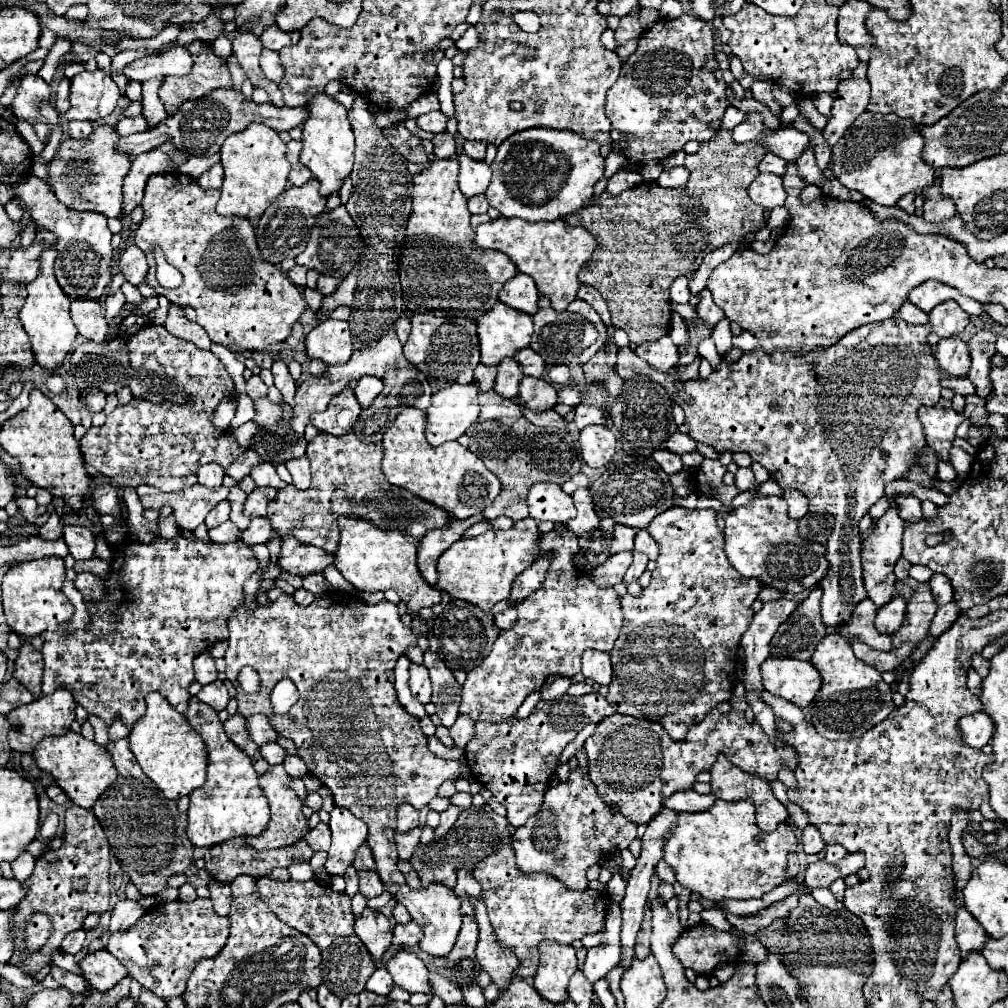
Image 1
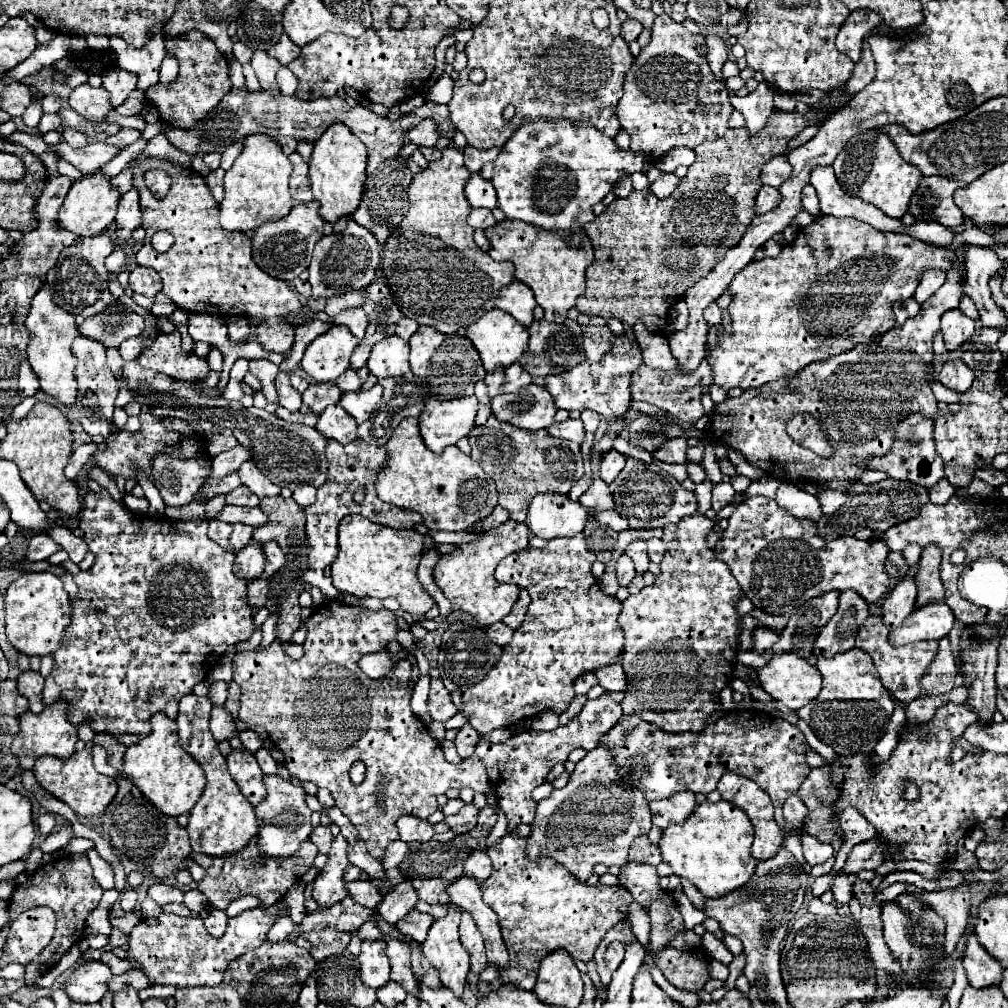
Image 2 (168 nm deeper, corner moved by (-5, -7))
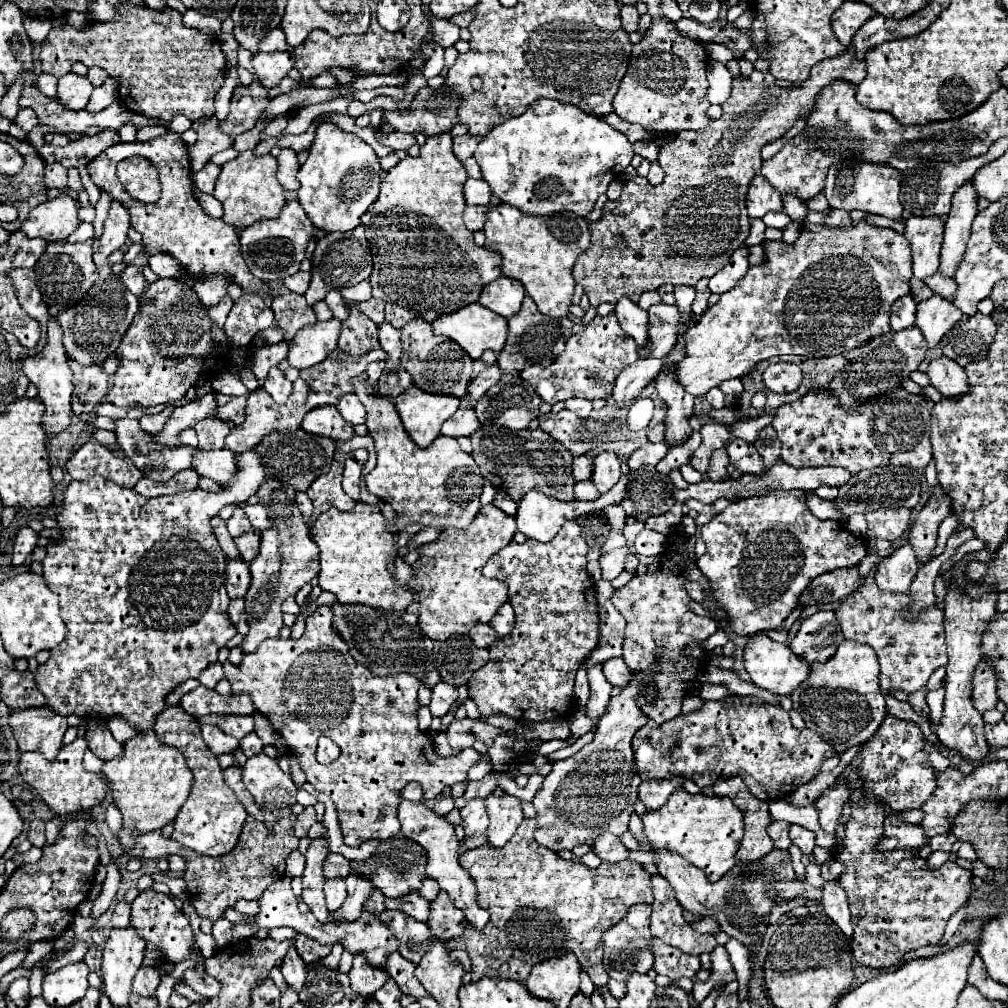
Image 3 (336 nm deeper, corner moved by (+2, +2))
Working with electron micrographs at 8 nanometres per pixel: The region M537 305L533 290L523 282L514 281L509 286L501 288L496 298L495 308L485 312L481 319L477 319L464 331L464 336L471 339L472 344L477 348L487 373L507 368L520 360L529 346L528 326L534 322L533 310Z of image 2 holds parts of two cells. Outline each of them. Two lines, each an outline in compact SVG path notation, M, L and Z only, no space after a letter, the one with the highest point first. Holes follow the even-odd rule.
M514 281L501 288L496 298L495 308L511 314L522 326L531 326L534 322L533 310L537 306L533 290L527 284Z
M493 308L485 312L481 319L477 319L474 324L464 331L464 336L471 339L472 344L477 348L480 360L487 373L492 373L496 369L504 369L514 362L520 360L521 355L529 346L528 327L522 326L511 316L498 308Z

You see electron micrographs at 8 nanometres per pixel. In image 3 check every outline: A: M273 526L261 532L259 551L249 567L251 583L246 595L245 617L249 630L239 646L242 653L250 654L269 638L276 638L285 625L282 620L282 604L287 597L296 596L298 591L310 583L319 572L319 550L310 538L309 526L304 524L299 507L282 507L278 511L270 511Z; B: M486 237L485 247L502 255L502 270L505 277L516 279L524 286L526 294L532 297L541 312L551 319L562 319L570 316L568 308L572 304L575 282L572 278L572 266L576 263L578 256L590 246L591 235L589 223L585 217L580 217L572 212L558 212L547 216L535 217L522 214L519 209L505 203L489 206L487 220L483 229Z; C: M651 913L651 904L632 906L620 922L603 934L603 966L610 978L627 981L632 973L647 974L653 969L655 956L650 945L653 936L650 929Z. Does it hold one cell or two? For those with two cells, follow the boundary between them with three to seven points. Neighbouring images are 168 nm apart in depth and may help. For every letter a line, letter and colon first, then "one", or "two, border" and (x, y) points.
A: one
B: one
C: one

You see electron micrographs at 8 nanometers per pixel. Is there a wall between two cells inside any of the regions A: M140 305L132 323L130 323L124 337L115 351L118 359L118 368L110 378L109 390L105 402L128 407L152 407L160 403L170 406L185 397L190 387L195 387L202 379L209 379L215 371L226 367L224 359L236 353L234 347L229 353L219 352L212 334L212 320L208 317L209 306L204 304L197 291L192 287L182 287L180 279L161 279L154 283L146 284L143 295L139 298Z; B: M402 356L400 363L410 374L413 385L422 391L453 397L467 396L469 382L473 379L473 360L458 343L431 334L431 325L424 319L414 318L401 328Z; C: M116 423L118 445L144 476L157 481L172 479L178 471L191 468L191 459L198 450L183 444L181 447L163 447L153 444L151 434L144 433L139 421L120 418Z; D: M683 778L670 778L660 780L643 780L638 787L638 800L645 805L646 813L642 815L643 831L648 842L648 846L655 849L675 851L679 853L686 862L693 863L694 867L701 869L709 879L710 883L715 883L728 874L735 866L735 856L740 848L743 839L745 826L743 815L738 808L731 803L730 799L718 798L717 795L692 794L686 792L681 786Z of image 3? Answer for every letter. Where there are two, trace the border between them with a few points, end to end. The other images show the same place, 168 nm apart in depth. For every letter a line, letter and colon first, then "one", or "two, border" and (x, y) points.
A: one
B: one
C: one
D: two, border (680, 788), (678, 787), (660, 806), (653, 810), (648, 810)

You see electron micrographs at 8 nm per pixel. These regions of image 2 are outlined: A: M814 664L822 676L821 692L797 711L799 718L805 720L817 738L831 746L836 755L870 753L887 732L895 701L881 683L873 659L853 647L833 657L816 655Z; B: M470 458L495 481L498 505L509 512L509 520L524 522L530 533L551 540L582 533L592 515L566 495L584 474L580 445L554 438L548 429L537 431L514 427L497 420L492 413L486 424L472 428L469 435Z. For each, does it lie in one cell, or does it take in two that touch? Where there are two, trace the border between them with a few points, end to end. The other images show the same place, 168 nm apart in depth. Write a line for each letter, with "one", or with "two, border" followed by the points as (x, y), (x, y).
A: one
B: two, border (565, 495), (556, 492), (537, 493), (527, 506), (524, 523)

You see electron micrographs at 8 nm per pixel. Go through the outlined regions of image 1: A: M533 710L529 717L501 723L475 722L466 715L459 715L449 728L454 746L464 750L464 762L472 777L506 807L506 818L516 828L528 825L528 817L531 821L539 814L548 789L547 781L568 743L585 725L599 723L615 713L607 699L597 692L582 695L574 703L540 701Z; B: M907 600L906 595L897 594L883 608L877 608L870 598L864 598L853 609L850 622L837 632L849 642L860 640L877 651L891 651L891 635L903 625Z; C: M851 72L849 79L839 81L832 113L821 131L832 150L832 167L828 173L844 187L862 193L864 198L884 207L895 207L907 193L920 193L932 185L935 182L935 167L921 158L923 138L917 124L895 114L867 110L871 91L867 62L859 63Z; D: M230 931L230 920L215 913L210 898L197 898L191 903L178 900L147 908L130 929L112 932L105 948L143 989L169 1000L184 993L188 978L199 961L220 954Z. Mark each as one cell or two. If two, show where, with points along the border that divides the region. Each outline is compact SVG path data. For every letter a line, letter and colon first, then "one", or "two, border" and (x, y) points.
A: two, border (475, 722), (474, 734), (464, 749)
B: two, border (877, 608), (874, 625), (881, 632), (890, 636)
C: two, border (866, 110), (851, 123), (831, 147)
D: one

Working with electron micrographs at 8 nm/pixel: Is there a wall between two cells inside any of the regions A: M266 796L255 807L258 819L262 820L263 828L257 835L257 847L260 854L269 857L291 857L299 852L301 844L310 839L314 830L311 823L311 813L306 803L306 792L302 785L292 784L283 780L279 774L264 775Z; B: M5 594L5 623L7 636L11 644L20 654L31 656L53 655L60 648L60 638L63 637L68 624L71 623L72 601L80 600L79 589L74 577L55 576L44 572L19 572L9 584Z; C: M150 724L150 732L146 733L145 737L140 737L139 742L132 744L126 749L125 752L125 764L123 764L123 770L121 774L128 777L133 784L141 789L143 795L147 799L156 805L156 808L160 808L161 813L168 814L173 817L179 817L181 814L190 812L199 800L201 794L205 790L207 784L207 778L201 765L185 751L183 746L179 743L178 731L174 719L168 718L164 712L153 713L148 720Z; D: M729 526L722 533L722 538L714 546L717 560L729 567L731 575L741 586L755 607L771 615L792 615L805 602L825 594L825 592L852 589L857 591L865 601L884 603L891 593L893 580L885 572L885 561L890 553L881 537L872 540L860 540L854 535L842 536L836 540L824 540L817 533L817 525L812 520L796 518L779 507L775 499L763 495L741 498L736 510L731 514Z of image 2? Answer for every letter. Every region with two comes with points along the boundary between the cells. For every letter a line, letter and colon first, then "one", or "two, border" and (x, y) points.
A: one
B: two, border (60, 577), (63, 589), (71, 601)
C: one
D: one

